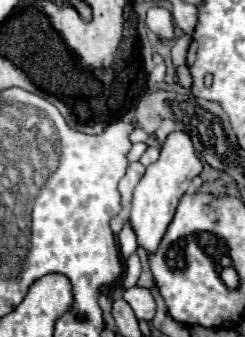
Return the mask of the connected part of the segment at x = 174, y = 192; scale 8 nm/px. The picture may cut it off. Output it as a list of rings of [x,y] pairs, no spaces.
[[[174,130],[168,134],[164,144],[160,146],[160,158],[158,162],[150,164],[146,168],[146,174],[134,188],[134,202],[132,202],[132,214],[130,224],[138,236],[138,246],[146,248],[148,252],[154,252],[176,212],[178,200],[186,194],[190,182],[194,176],[202,172],[202,162],[198,158],[198,152],[190,140],[190,134],[184,130]]]

